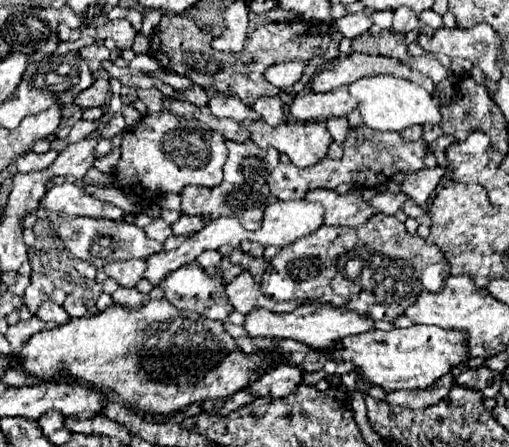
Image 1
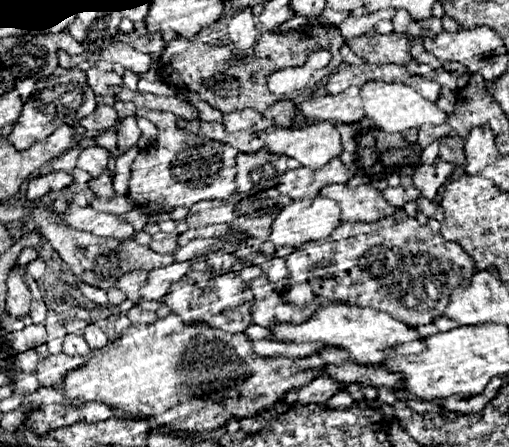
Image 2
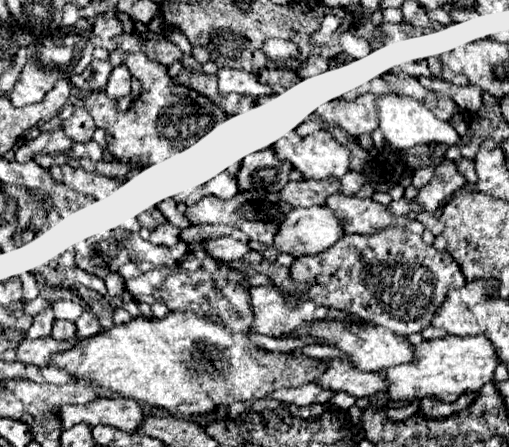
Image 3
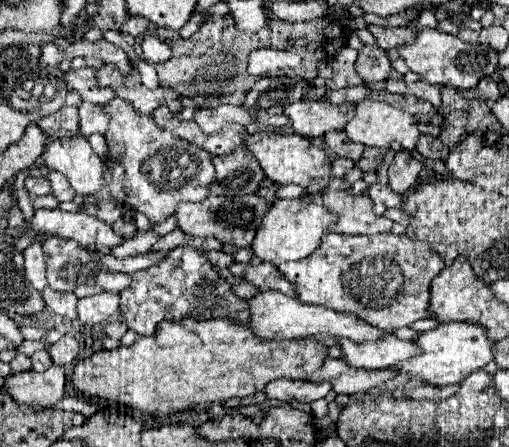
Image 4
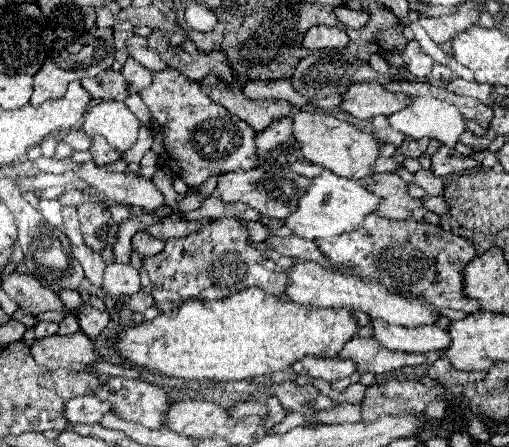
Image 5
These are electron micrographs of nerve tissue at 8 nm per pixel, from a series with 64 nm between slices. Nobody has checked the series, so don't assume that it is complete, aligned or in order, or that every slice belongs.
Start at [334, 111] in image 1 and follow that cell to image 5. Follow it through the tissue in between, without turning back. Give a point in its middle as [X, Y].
[364, 101]

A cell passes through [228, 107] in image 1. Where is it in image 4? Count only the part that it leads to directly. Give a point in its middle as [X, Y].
[212, 119]

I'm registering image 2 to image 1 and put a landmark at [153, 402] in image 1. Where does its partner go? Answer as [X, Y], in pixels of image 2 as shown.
[185, 429]

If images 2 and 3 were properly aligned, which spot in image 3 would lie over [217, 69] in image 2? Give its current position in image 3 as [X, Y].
[210, 21]

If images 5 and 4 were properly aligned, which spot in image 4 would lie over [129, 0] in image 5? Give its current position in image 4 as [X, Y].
[83, 32]

